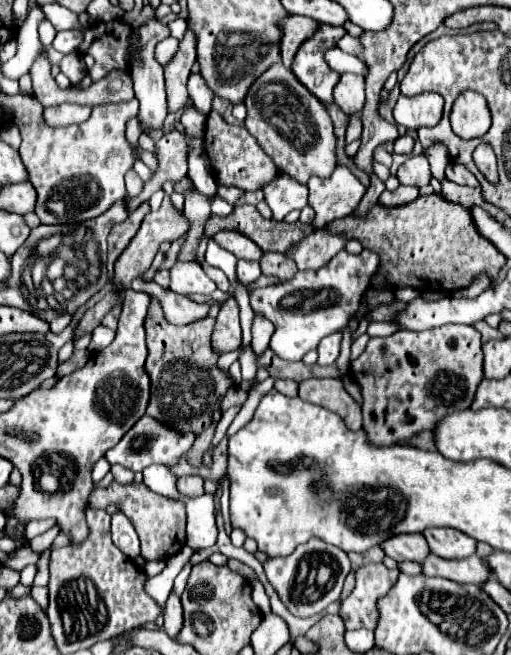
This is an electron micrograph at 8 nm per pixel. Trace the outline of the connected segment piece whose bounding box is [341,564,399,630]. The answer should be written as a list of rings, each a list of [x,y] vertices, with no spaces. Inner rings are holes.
[[[367,564],[357,570],[357,584],[341,604],[341,618],[347,630],[375,630],[375,602],[395,584],[397,576],[399,572],[391,572],[383,564]]]

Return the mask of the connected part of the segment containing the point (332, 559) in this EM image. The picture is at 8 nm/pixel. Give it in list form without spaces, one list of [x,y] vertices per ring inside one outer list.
[[[311,538],[309,542],[297,546],[295,552],[289,556],[269,558],[263,566],[265,566],[267,580],[279,592],[283,604],[295,616],[301,616],[301,618],[323,612],[331,602],[339,600],[345,576],[351,570],[349,556],[341,548],[327,544],[321,538]]]

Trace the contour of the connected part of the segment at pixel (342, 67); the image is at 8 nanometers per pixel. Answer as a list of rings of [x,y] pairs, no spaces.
[[[333,48],[327,52],[327,64],[331,64],[331,68],[337,68],[337,72],[355,72],[355,74],[363,74],[367,76],[369,68],[365,62],[361,62],[359,58],[341,52],[339,48]]]

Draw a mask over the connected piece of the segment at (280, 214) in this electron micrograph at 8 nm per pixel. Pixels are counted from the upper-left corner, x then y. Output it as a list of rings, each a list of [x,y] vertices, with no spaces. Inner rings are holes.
[[[279,174],[271,184],[267,184],[263,192],[265,192],[265,202],[273,212],[273,220],[283,220],[289,212],[303,210],[309,204],[307,188],[295,184],[295,180],[287,180],[287,176],[283,174]]]

